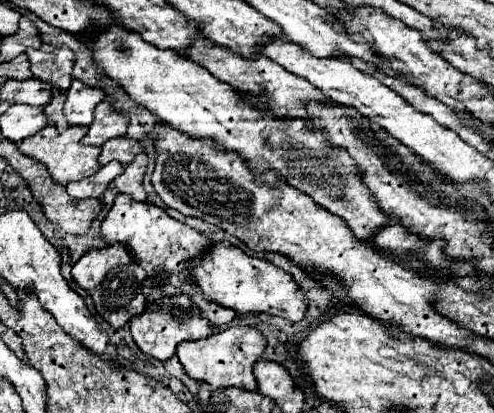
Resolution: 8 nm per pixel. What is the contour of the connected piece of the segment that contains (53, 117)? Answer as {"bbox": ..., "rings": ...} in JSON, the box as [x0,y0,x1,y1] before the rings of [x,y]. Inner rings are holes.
{"bbox":[44,94,68,130],"rings":[[[56,94],[56,96],[52,98],[52,102],[44,108],[48,120],[54,122],[54,126],[56,126],[58,130],[66,130],[66,128],[68,128],[68,122],[66,122],[66,118],[64,118],[64,114],[62,114],[62,104],[64,104],[64,100],[66,100],[64,94]]]}

